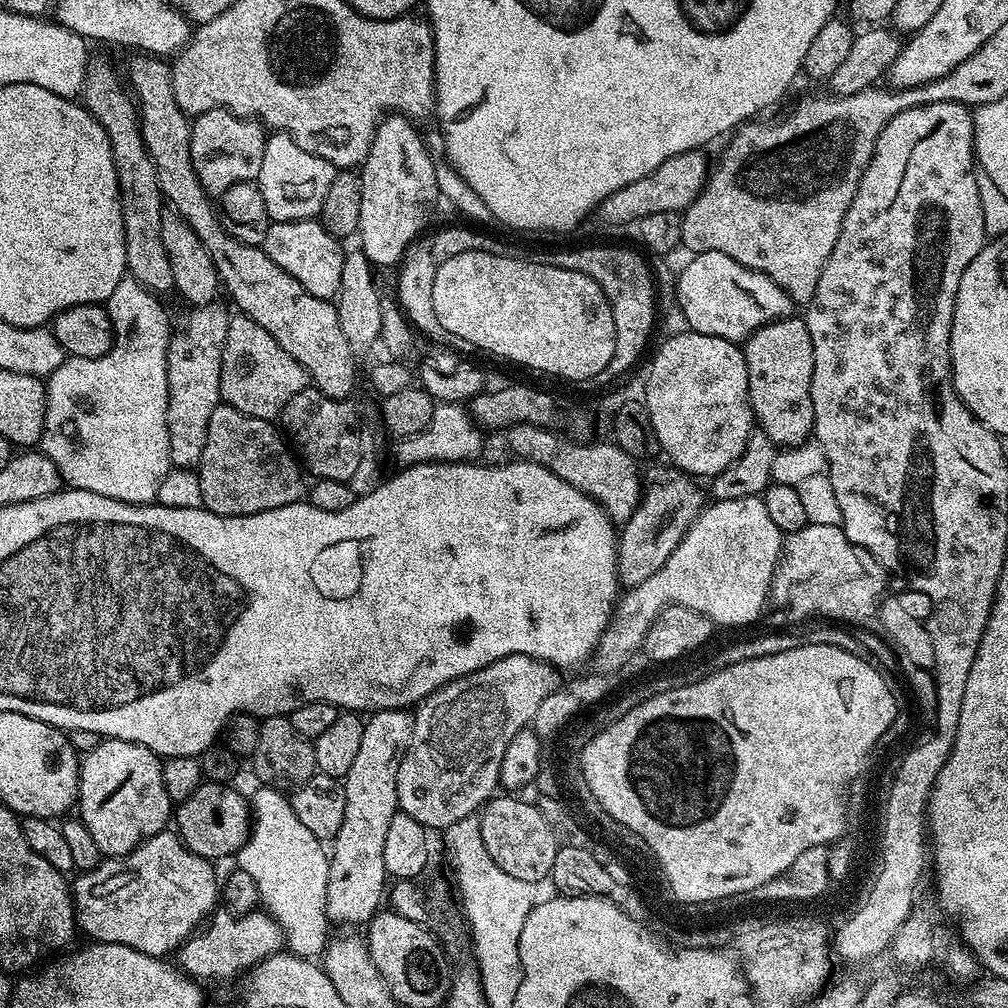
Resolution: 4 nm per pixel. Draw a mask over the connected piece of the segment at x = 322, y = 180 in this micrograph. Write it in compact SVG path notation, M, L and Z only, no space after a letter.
M273 131L264 142L258 181L269 221L294 222L319 217L322 202L326 202L326 194L330 191L337 171L333 164L326 162L326 158L318 158L318 154L302 150L302 146L298 146L298 142L294 142L294 138L286 133Z

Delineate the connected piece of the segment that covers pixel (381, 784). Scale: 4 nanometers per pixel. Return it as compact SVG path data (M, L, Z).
M395 708L371 713L364 720L358 755L350 765L348 773L342 778L346 794L346 815L342 817L342 827L338 829L335 840L331 841L328 857L326 914L333 925L360 923L363 925L381 911L382 901L386 896L384 880L389 879L386 862L382 858L384 843L386 843L386 826L390 826L390 818L394 818L394 814L398 810L398 794L396 793L398 790L398 766L412 741L413 719L413 713L409 709Z

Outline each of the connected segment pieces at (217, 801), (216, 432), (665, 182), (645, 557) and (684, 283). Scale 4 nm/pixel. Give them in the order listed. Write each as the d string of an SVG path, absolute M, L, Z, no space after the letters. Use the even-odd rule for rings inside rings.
M201 782L198 790L194 790L194 794L190 794L190 798L179 801L174 812L174 831L180 837L180 841L194 854L213 862L224 860L227 856L228 859L235 857L241 846L248 841L248 835L252 833L253 823L249 801L242 793L236 792L227 783Z
M221 402L210 414L210 426L206 430L206 446L202 450L202 458L198 465L203 507L219 516L249 516L251 512L264 512L267 508L290 506L301 503L306 496L306 480L300 477L302 468L294 455L293 449L286 445L281 429L270 420L254 418L250 414L242 414L242 410L234 410L230 405Z
M700 150L683 152L674 158L666 158L658 170L646 174L646 178L638 178L638 182L630 182L630 186L622 186L622 190L614 190L614 194L603 200L597 208L598 216L610 224L633 223L647 214L664 212L683 212L698 198L708 181L710 160Z
M667 466L668 468L652 468L648 472L647 479L643 481L640 501L634 510L634 514L630 514L630 518L626 521L618 532L618 567L620 570L620 578L625 589L634 587L635 584L646 582L646 578L650 578L650 574L658 574L658 570L662 570L662 566L666 562L666 558L670 558L670 554L674 554L674 550L678 546L678 542L688 533L689 526L695 522L697 516L700 515L705 507L706 498L705 489L700 489L701 481L695 476L690 476L686 472L681 472L675 466Z
M698 252L676 280L676 300L691 331L714 338L743 342L772 320L783 320L793 311L792 300L766 274L742 266L721 252Z

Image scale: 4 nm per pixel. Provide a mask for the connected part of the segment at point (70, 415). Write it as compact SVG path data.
M136 280L118 282L106 302L112 323L112 348L106 356L68 356L52 376L47 377L46 422L40 435L39 451L54 462L61 481L68 488L90 490L127 504L151 504L159 486L172 468L168 433L168 312L159 295Z

